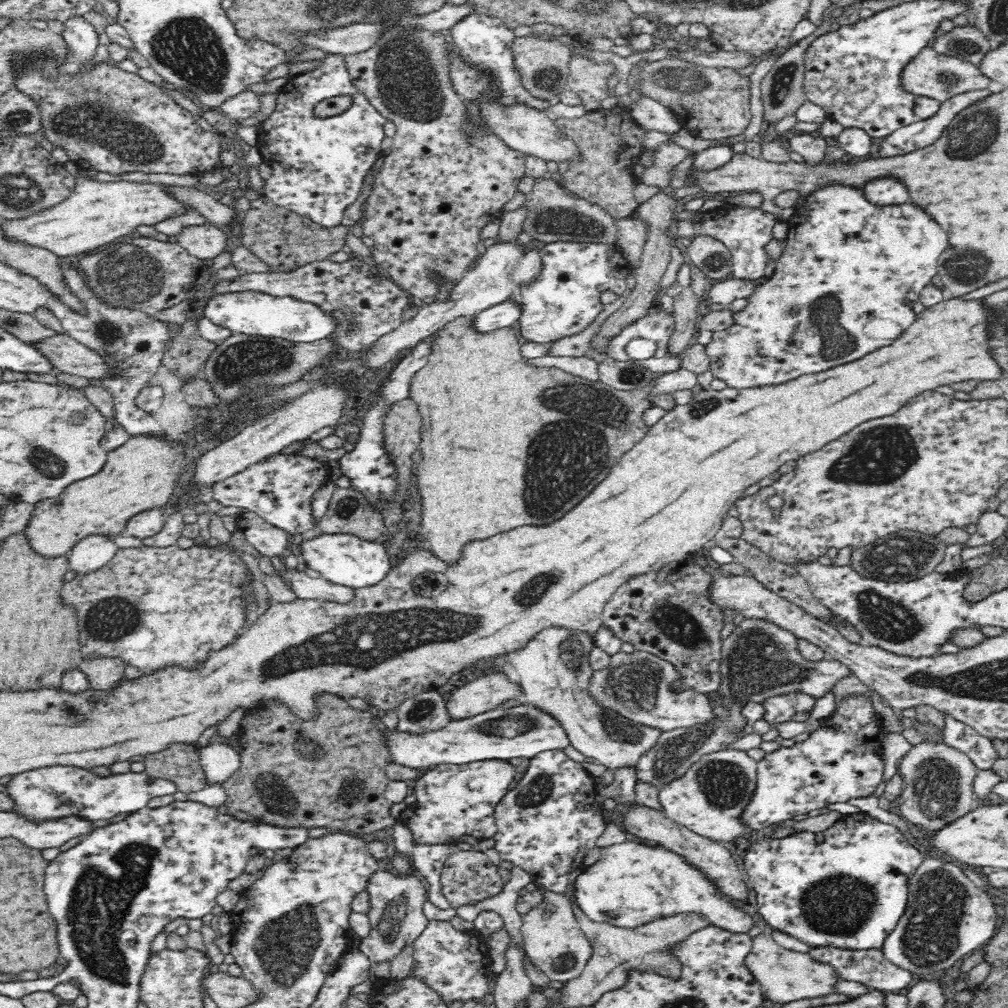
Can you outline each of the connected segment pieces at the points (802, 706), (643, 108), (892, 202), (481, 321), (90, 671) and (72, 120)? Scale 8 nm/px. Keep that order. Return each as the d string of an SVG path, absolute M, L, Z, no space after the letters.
M784 694L764 700L767 721L771 726L776 723L786 723L793 720L794 714L801 711L812 711L816 699L806 694Z
M639 93L633 104L631 117L645 126L647 130L656 130L672 135L680 130L680 122L675 112L659 100L647 94Z
M892 177L867 182L863 191L868 203L881 209L886 206L900 206L910 202L908 189Z
M510 298L479 313L478 317L475 318L475 326L484 331L514 326L518 324L522 311L521 302L516 302Z
M96 658L96 662L82 662L80 670L88 676L94 690L114 690L124 680L124 662L118 658Z
M67 44L64 55L55 54L55 51L30 51L29 54L18 55L13 59L9 68L12 69L13 88L30 97L33 104L36 104L44 137L53 146L62 147L69 160L78 167L114 176L127 172L200 176L219 167L221 147L218 135L203 130L196 123L194 115L164 93L159 85L142 79L138 73L127 72L104 62L93 65L86 72L65 74L59 65L64 64L69 55L72 54Z

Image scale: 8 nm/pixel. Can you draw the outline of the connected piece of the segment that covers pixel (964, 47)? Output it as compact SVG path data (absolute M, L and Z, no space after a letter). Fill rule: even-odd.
M968 24L964 28L954 27L951 31L938 34L930 46L939 52L978 65L992 50L991 42L976 27Z

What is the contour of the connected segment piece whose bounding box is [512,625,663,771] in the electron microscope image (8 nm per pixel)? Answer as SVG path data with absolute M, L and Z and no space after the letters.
M552 626L536 634L522 650L514 652L512 664L520 674L520 688L528 703L556 716L571 735L574 749L614 771L635 770L640 758L660 744L663 731L602 710L586 694L589 679L593 676L589 656L594 645L593 637L587 631Z

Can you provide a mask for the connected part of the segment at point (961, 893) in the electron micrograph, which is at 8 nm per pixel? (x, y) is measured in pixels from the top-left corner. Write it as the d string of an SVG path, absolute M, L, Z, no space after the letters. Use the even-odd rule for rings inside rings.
M876 794L848 800L848 804L858 807L861 812L879 822L896 826L925 858L923 864L911 876L905 913L884 941L881 951L896 967L909 970L916 978L927 977L928 974L942 972L958 965L958 962L964 959L962 956L980 947L984 948L995 936L1000 920L997 920L995 904L990 893L977 887L962 872L959 863L951 860L944 862L931 854L933 849L926 843L928 832L922 826L904 822L897 814L892 815L889 811L879 808L878 803L879 796Z

